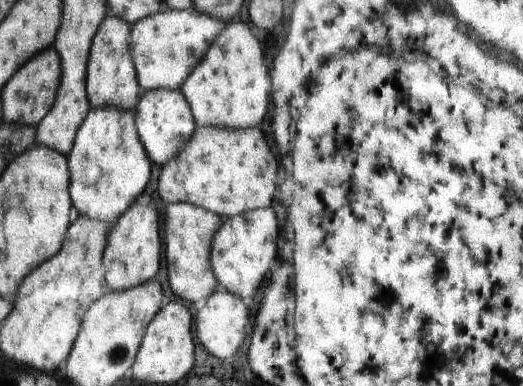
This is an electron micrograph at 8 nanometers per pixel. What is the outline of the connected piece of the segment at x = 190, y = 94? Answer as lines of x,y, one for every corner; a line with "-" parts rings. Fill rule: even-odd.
243,18
229,20
209,46
205,58
184,80
179,90
190,105
196,127
260,128
270,104
270,74
264,66
260,36

